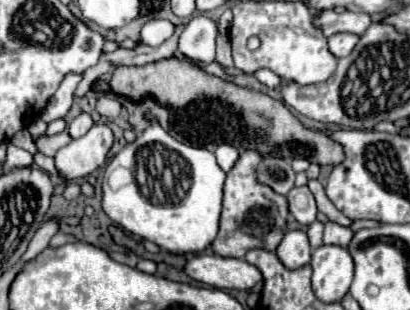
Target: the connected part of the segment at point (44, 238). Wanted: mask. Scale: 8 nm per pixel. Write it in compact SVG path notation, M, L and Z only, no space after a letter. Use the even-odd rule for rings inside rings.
M45 222L33 236L25 256L21 260L29 260L29 256L37 256L37 252L41 252L41 248L45 248L45 244L49 244L51 236L57 232L57 224L55 222Z

